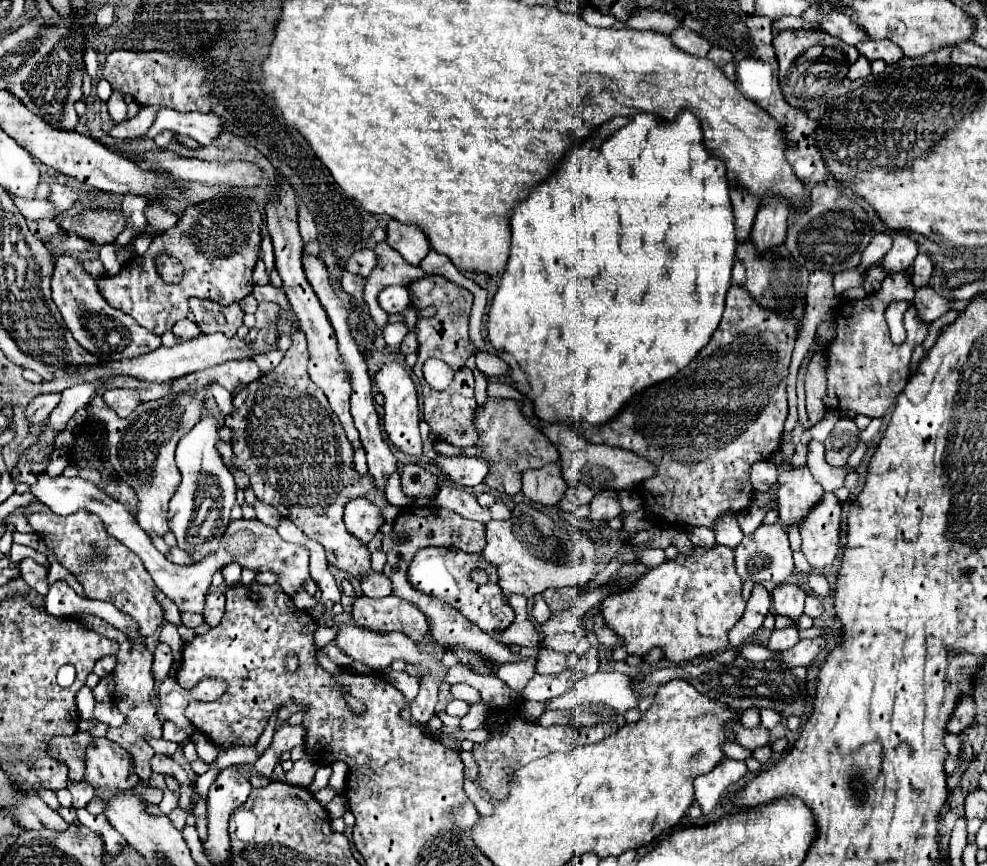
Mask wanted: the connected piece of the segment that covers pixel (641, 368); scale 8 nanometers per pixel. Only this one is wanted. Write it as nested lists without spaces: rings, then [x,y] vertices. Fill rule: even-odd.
[[[687,110],[679,112],[673,122],[657,120],[653,114],[615,118],[599,126],[589,138],[575,142],[559,164],[557,172],[553,172],[551,180],[535,186],[529,196],[513,208],[511,232],[511,254],[489,310],[487,340],[495,348],[497,356],[509,366],[509,372],[505,376],[533,404],[535,416],[539,416],[543,422],[563,424],[569,420],[569,424],[605,424],[605,420],[613,420],[613,416],[617,416],[617,412],[625,408],[625,402],[629,402],[633,394],[669,380],[681,368],[685,368],[693,360],[693,356],[697,356],[697,352],[705,348],[719,326],[725,308],[725,294],[731,288],[731,268],[737,248],[733,208],[729,200],[725,164],[709,156],[703,146],[699,120]]]

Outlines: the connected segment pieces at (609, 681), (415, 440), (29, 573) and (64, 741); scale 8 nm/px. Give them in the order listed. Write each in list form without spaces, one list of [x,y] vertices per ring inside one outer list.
[[[599,670],[593,676],[581,678],[577,686],[553,700],[549,700],[549,710],[573,710],[579,704],[607,704],[615,714],[625,716],[625,712],[637,708],[637,696],[633,690],[633,678],[621,672]]]
[[[387,362],[375,376],[379,392],[385,396],[385,414],[383,414],[383,428],[389,440],[409,456],[421,456],[421,436],[419,436],[419,416],[417,416],[417,390],[413,380],[403,364]]]
[[[23,558],[21,564],[19,564],[19,572],[21,572],[21,578],[39,594],[47,594],[49,590],[49,584],[47,584],[47,574],[49,574],[49,568],[35,562],[33,558]]]
[[[77,732],[73,736],[55,736],[49,744],[49,752],[67,764],[69,782],[81,782],[85,776],[85,748],[89,740],[89,732]]]

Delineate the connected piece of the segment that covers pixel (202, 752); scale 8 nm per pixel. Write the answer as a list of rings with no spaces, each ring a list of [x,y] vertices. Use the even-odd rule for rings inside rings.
[[[195,730],[191,735],[192,742],[196,746],[196,751],[198,757],[205,762],[205,764],[215,764],[215,758],[217,758],[217,754],[219,754],[219,748],[215,746],[215,744],[211,744],[209,740],[207,740],[207,736],[202,732]]]

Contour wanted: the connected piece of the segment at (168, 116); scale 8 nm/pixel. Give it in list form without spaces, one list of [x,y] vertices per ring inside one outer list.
[[[163,108],[159,112],[159,120],[155,120],[155,124],[149,128],[146,137],[154,138],[163,130],[175,130],[177,134],[187,134],[193,140],[197,140],[199,144],[207,146],[213,144],[219,134],[223,132],[223,120],[219,114],[199,114],[199,112],[177,112],[171,108]]]

